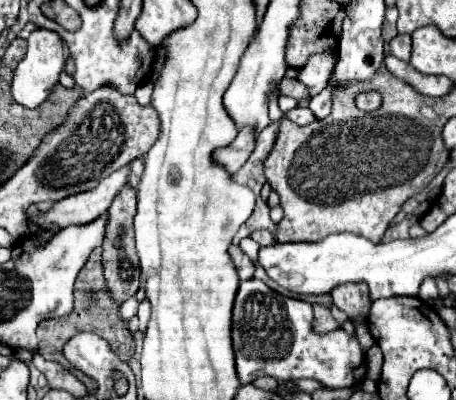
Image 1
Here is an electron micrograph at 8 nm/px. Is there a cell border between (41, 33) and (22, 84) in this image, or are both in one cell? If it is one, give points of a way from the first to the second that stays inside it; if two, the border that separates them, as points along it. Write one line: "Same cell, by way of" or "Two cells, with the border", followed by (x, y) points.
Same cell, by way of (33, 44)

